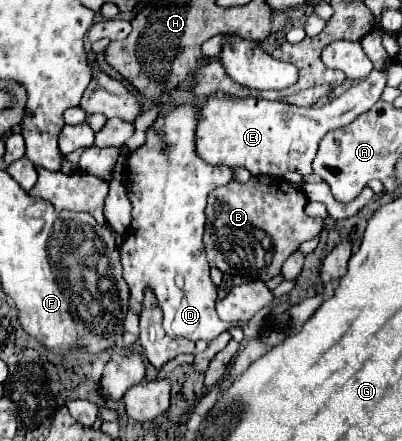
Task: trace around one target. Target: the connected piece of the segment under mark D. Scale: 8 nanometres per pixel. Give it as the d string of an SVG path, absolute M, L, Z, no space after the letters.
M190 104L178 106L166 118L158 118L154 126L148 128L146 132L146 144L130 154L128 158L130 174L126 174L126 192L132 202L132 224L130 224L128 238L120 248L120 256L122 256L124 280L130 286L130 310L140 312L144 290L152 288L164 312L164 330L168 332L168 336L188 338L192 342L196 340L210 342L231 327L240 329L243 327L242 324L220 320L214 310L216 284L210 280L210 266L202 242L204 224L206 224L204 208L206 208L208 194L214 188L232 182L234 172L232 168L212 168L210 164L204 164L204 160L196 156L194 128L196 128L196 108Z

